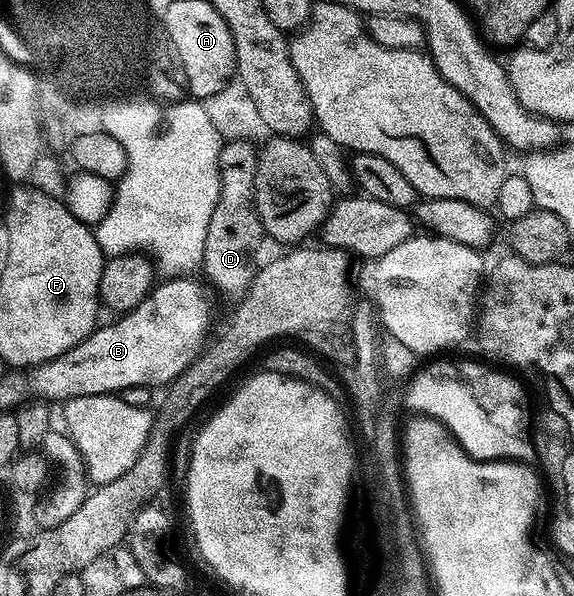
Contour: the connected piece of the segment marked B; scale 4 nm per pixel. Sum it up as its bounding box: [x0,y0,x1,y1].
[31,279,208,403]

